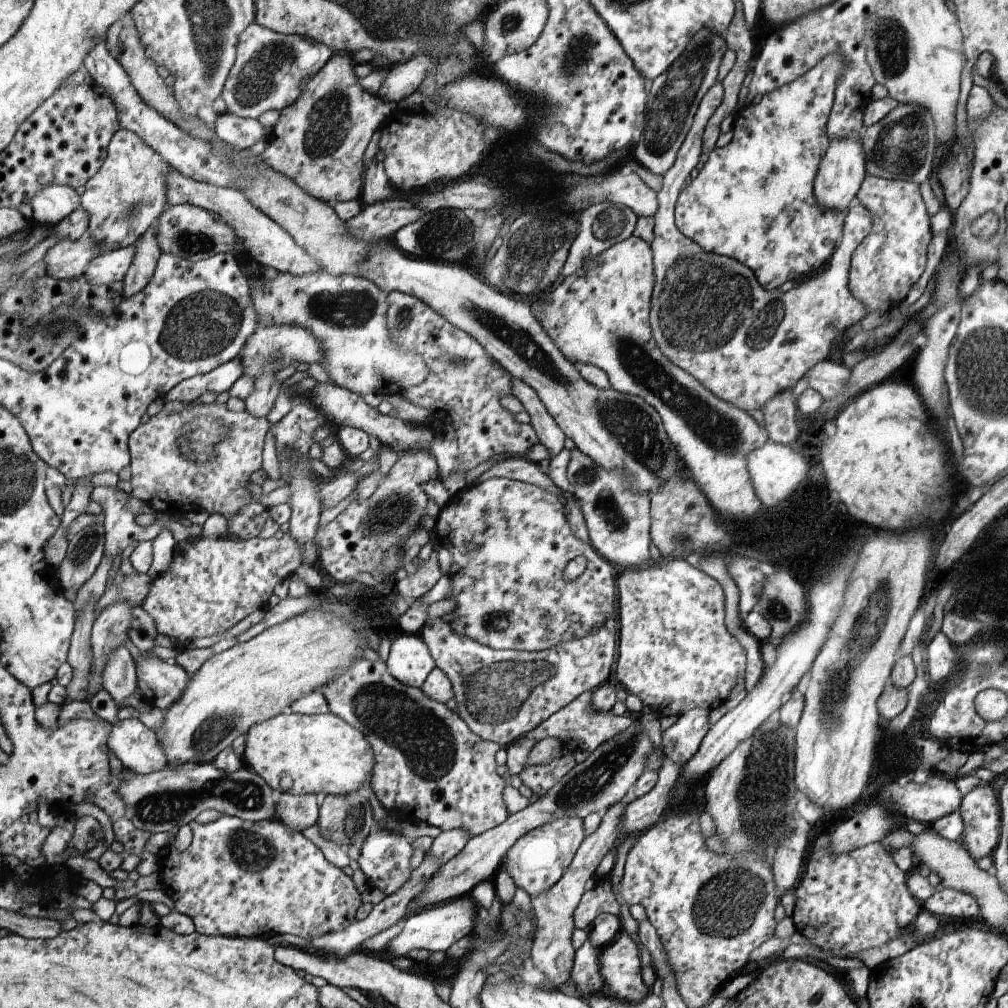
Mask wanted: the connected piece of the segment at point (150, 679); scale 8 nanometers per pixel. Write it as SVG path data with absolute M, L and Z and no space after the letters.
M141 654L142 660L136 664L137 682L141 690L140 697L153 707L168 710L169 707L180 700L189 686L190 675L176 662L161 661L158 657Z

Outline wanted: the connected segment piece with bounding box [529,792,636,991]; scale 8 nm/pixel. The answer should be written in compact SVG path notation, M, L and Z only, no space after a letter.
M630 792L624 800L612 805L603 815L603 822L599 829L591 835L586 835L586 840L579 846L574 860L563 874L562 878L555 882L543 893L531 896L532 910L535 914L536 930L531 948L529 966L540 970L546 976L546 984L541 988L543 991L559 991L571 978L571 970L575 966L575 947L573 933L576 930L575 910L582 902L583 894L587 892L591 882L596 878L596 868L606 853L612 848L617 832L621 825L621 816L624 807L636 796Z

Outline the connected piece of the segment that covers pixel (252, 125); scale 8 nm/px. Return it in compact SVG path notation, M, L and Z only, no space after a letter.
M228 112L217 115L215 136L235 148L248 149L262 133L258 119L245 119Z

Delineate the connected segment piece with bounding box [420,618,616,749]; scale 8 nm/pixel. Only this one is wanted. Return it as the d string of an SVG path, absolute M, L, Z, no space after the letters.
M440 618L428 619L420 636L427 642L431 654L435 657L436 666L451 679L457 704L455 711L460 718L463 718L480 738L488 738L499 743L502 749L524 738L526 733L542 725L547 718L582 693L599 688L610 676L612 664L616 662L616 638L606 627L593 631L587 637L574 639L543 651L494 650L471 638L456 634L449 623L443 622Z

